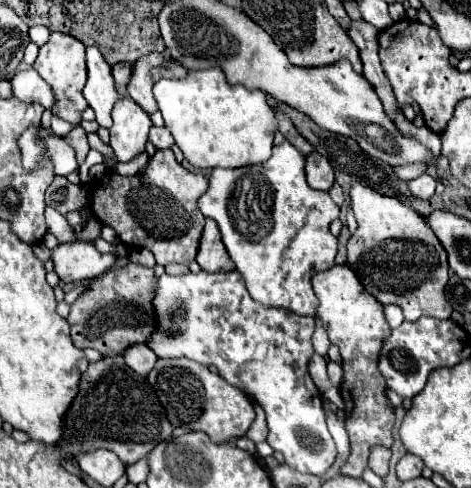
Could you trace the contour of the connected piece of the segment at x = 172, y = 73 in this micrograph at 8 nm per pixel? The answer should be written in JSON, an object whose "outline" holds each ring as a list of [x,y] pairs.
{"outline":[[[151,52],[139,58],[133,64],[133,74],[127,84],[127,94],[147,112],[157,112],[157,102],[153,96],[153,84],[161,78],[183,78],[187,70],[173,60],[167,60],[165,54]]]}

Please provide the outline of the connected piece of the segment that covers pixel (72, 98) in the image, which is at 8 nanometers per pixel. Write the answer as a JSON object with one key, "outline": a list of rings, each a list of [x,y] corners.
{"outline":[[[51,32],[49,40],[39,48],[39,56],[37,56],[33,68],[41,74],[41,78],[53,88],[53,92],[57,96],[57,106],[53,108],[53,114],[71,122],[71,124],[79,124],[81,122],[81,112],[87,108],[87,102],[81,94],[81,90],[85,86],[85,80],[87,80],[85,46],[77,38],[71,38],[69,34]]]}

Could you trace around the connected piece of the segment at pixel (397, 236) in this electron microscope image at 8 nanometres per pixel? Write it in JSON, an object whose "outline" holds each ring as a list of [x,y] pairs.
{"outline":[[[359,182],[351,184],[349,196],[357,230],[347,242],[347,264],[365,290],[383,306],[397,304],[405,320],[417,320],[421,316],[449,318],[453,310],[445,300],[445,286],[449,280],[447,254],[433,230],[429,230],[425,218],[399,200],[381,196]]]}

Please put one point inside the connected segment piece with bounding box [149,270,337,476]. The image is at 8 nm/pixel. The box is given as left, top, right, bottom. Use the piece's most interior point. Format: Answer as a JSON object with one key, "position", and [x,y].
{"position":[210,318]}

